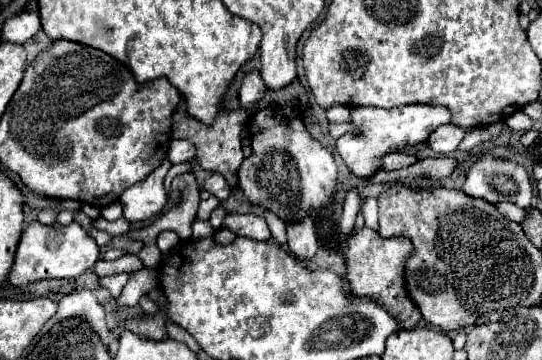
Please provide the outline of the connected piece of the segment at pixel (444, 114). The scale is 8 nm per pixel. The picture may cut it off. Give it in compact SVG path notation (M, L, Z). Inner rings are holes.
M404 105L404 107L392 107L392 109L378 109L378 107L352 107L352 123L358 125L360 135L346 133L336 139L336 149L340 157L346 161L346 165L352 169L352 173L362 180L364 177L372 177L380 167L380 157L404 147L408 141L412 145L418 145L428 139L428 135L442 123L450 123L452 113L448 107L436 107L436 105Z

